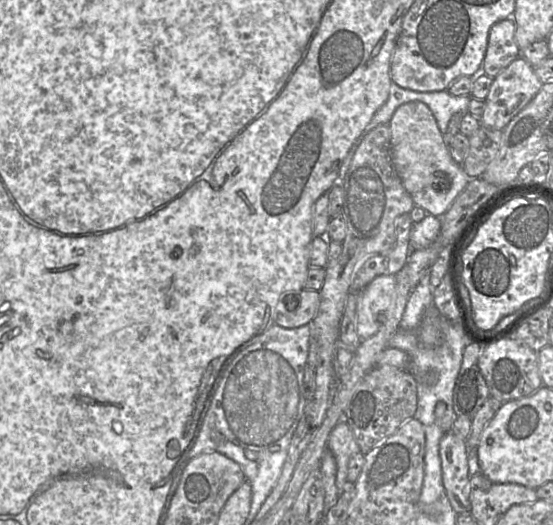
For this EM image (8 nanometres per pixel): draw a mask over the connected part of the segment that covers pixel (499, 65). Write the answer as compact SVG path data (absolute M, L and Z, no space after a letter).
M512 18L501 20L491 27L482 65L484 73L489 77L496 77L521 56L521 50L515 41L515 28Z

